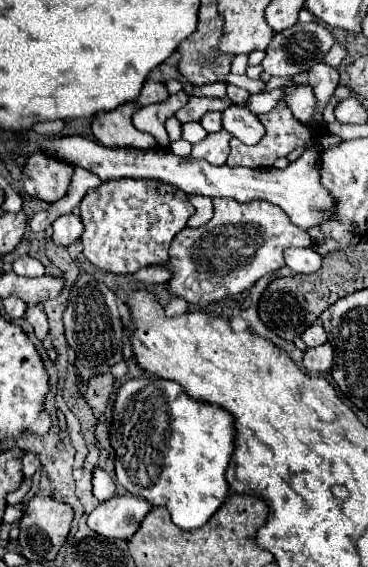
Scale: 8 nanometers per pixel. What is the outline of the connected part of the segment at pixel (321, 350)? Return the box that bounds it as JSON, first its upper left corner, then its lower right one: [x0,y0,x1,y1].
[303,342,333,372]

